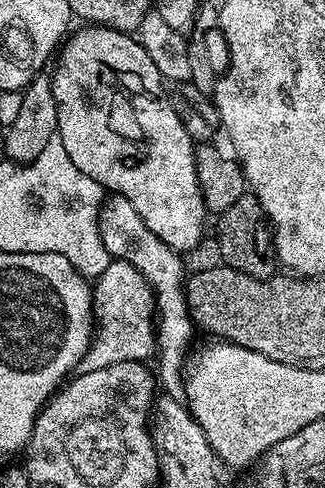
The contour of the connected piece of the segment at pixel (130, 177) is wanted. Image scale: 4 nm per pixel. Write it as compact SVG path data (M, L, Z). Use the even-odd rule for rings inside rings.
M87 23L79 28L83 29L77 30L78 28L76 28L62 42L57 53L57 60L54 62L54 65L56 64L55 73L50 74L53 99L57 103L57 123L59 124L57 136L61 139L61 143L65 143L65 151L69 151L69 159L73 159L77 171L89 175L89 179L93 179L98 185L102 185L104 190L123 197L141 215L146 232L159 236L178 254L187 255L190 249L198 247L199 240L203 237L203 217L208 216L207 206L203 204L203 196L197 183L197 167L195 166L196 142L191 140L189 131L185 131L185 127L181 127L181 119L177 119L177 111L172 98L169 99L163 94L164 77L158 73L157 66L146 54L145 47L132 34L122 33L120 29L109 29L106 25L94 23Z

